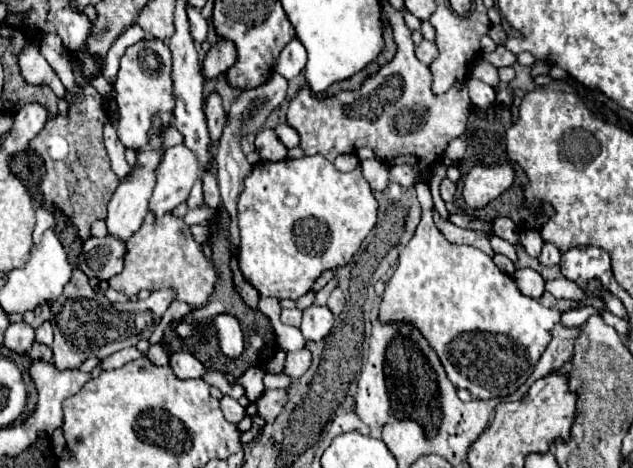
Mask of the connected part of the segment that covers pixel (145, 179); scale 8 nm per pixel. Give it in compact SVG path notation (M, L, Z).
M155 118L153 124L155 124L155 128L151 130L151 140L149 140L149 144L145 148L141 148L141 152L137 156L137 166L135 166L133 176L129 180L121 180L119 188L115 190L115 194L113 194L113 198L111 198L109 206L107 206L107 220L105 220L107 230L109 230L111 236L121 238L121 242L127 242L139 230L143 218L149 212L147 200L149 200L149 196L153 192L153 186L155 186L155 168L157 168L157 164L159 164L159 160L163 156L163 152L155 152L155 148L163 140L163 136L155 136L155 130L159 130L159 120Z

